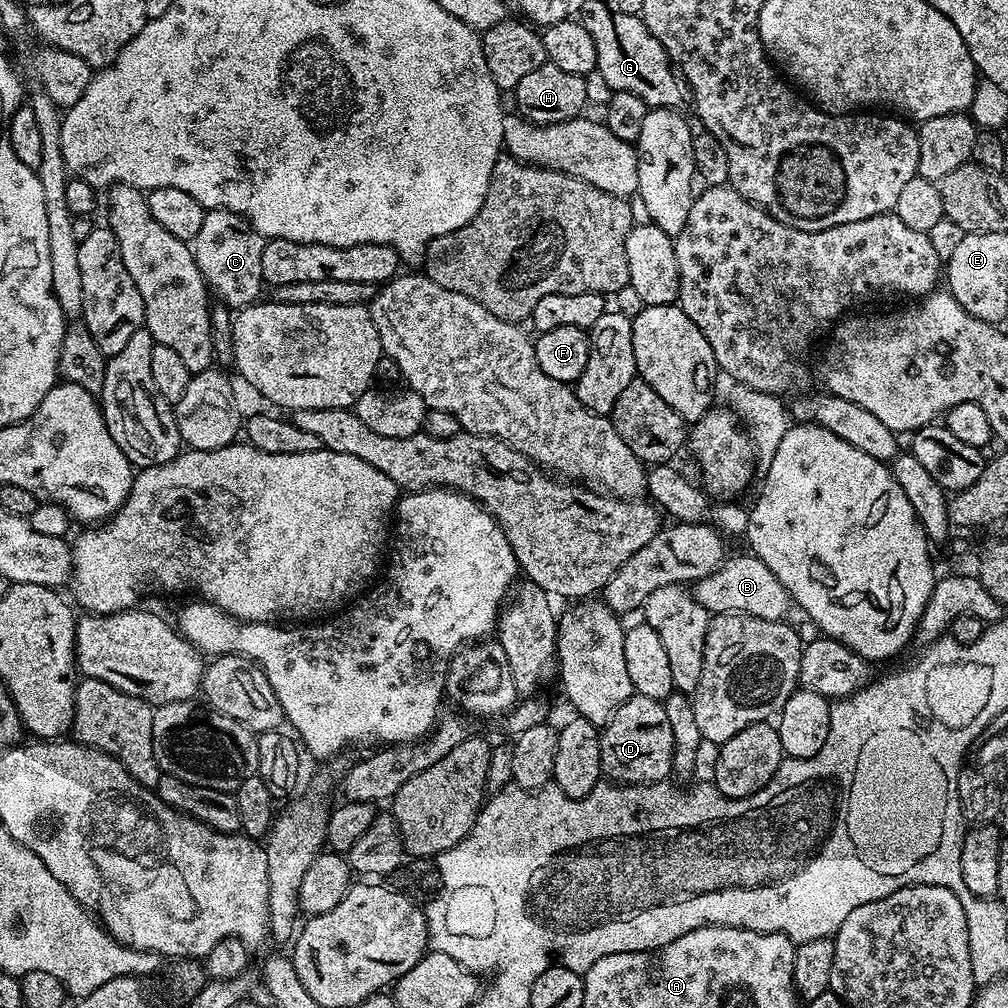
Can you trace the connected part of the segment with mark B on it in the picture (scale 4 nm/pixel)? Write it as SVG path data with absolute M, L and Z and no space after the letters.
M745 554L727 559L714 574L695 581L694 595L696 600L709 614L741 612L747 616L757 616L767 620L784 620L790 609L790 597L787 590L770 574L766 562L756 556Z

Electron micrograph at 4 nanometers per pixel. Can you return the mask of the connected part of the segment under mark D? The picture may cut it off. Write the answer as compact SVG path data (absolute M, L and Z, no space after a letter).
M634 694L622 706L618 706L618 710L608 719L608 723L603 725L600 733L600 767L609 781L621 786L664 782L673 775L672 731L661 701Z

